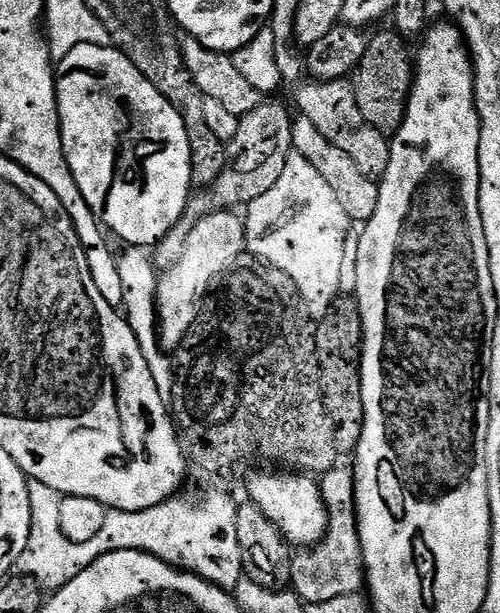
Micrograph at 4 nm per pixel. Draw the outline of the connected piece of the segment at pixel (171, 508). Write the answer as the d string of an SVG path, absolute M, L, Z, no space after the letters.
M29 480L28 495L30 501L30 539L22 551L22 555L16 561L16 569L23 576L31 578L32 581L44 591L55 591L66 587L70 579L74 579L86 567L90 567L107 553L114 551L142 551L154 555L158 559L171 565L174 569L183 569L185 573L192 573L195 577L200 577L203 581L209 581L211 585L216 585L219 589L232 591L242 578L244 568L242 559L238 551L238 531L234 531L236 522L237 506L231 505L222 494L216 493L213 497L208 497L205 501L200 501L195 505L192 501L183 501L180 495L150 507L146 511L134 511L127 513L121 509L114 509L106 515L106 521L102 523L102 531L94 535L94 539L86 539L86 543L74 543L62 535L62 527L58 523L58 507L60 506L61 494L55 493L46 483L38 483Z

